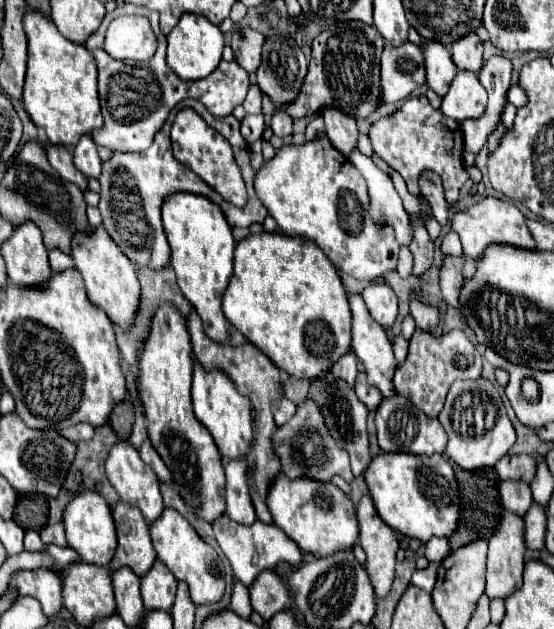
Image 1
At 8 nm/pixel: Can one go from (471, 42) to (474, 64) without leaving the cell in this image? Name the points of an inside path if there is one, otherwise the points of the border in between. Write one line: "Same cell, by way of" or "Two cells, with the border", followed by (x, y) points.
Same cell, by way of (472, 53)

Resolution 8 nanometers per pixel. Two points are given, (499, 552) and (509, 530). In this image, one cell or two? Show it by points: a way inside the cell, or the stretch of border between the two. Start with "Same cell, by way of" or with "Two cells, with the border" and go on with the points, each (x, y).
Same cell, by way of (501, 540)

